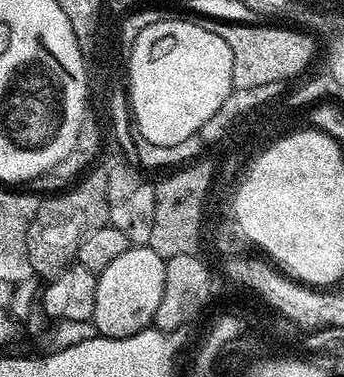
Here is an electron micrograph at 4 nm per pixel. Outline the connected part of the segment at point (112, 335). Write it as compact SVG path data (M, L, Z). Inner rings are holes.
M128 246L121 258L105 266L105 270L97 276L97 294L91 315L96 333L104 336L106 340L120 340L138 332L148 331L154 325L157 306L161 306L161 294L165 294L166 265L166 259L158 256L150 246Z

